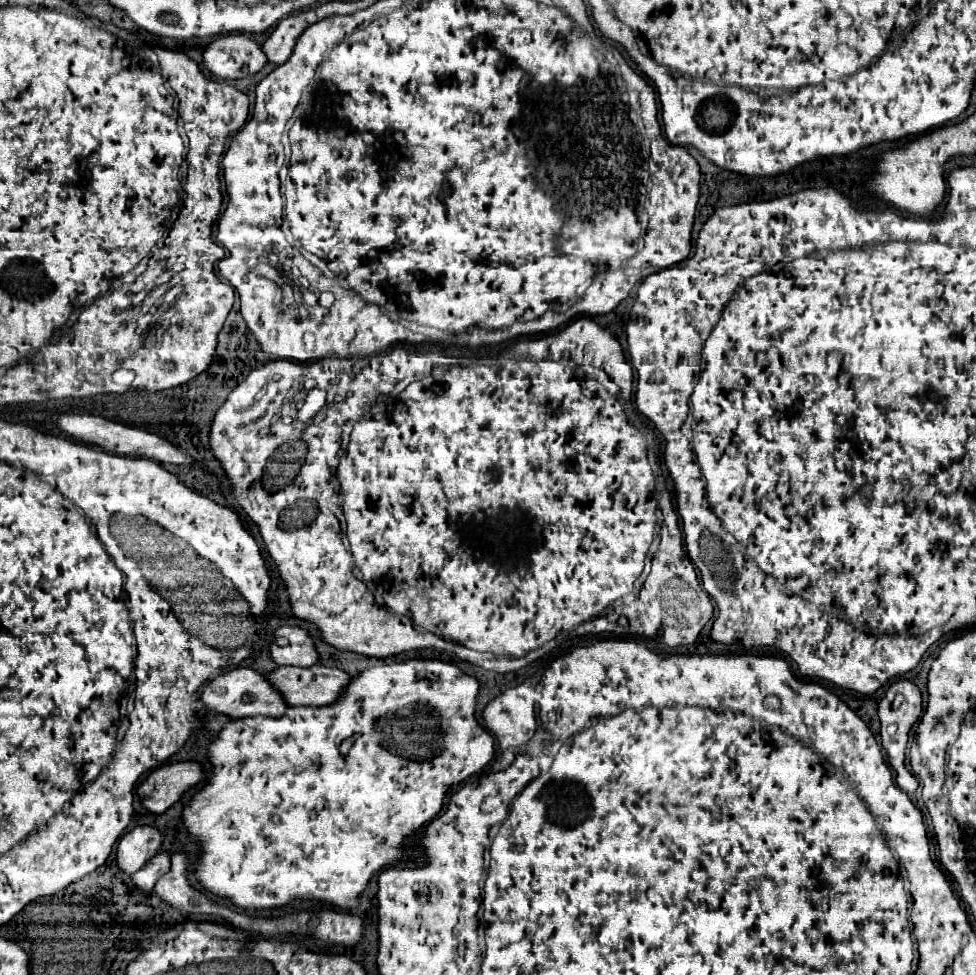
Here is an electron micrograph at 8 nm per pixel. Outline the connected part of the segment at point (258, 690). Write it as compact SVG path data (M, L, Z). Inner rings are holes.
M237 668L237 670L231 670L227 674L217 676L213 682L209 682L205 686L201 700L203 700L205 708L233 716L233 718L259 716L259 714L281 718L281 716L285 716L285 712L289 708L289 704L281 696L281 692L275 690L275 686L269 680L265 680L265 674L257 672L253 668Z

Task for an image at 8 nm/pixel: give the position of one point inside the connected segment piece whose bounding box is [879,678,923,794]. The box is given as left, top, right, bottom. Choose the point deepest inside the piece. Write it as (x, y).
(898, 711)

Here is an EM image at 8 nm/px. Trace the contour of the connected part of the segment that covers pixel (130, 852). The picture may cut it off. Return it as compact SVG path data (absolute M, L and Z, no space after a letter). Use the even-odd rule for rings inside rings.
M137 826L121 838L117 846L117 862L123 872L137 872L143 868L161 848L163 834L155 826Z

